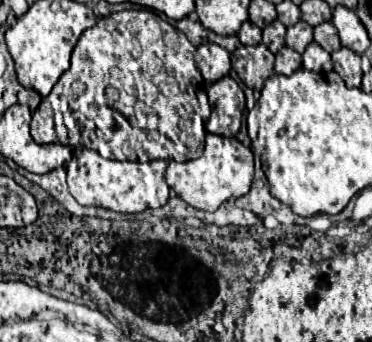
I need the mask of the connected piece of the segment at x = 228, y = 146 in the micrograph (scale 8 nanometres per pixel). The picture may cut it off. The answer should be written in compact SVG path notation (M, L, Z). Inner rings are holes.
M207 132L204 143L202 157L186 163L168 163L166 183L188 205L204 211L216 211L228 199L238 199L250 191L254 175L254 155L234 137L222 137Z

